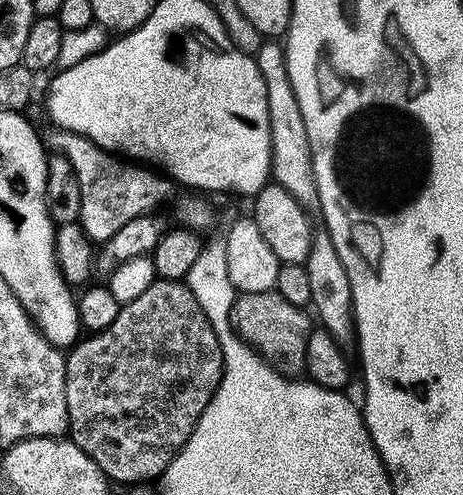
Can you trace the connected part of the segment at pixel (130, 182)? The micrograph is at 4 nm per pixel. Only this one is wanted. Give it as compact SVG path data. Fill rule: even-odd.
M59 129L52 131L50 136L45 136L45 146L71 163L76 181L79 182L78 219L87 238L95 244L105 244L106 240L124 229L128 221L154 213L169 197L171 180L163 177L157 170L138 161L127 161L113 151L106 151L94 144L88 136Z

